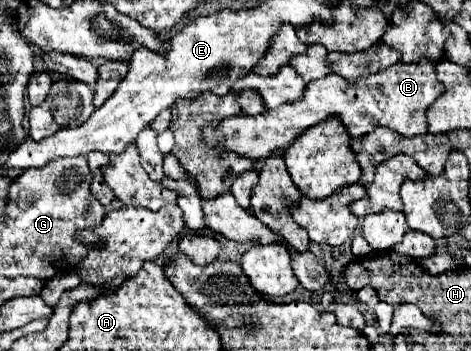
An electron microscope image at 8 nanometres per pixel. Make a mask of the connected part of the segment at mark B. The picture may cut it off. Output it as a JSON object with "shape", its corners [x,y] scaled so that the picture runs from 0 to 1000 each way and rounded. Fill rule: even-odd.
{"shape":[[[896,162],[887,179],[841,179],[798,214],[781,214],[756,231],[735,231],[722,214],[696,214],[662,231],[650,248],[650,282],[641,293],[611,293],[586,311],[569,311],[544,333],[480,339],[471,362],[442,362],[437,402],[471,407],[488,430],[556,453],[590,419],[607,419],[624,402],[624,373],[650,373],[696,333],[718,333],[747,390],[769,390],[794,362],[824,362],[858,390],[883,390],[909,379],[904,311],[943,265],[938,236],[926,225],[926,174]]]}

